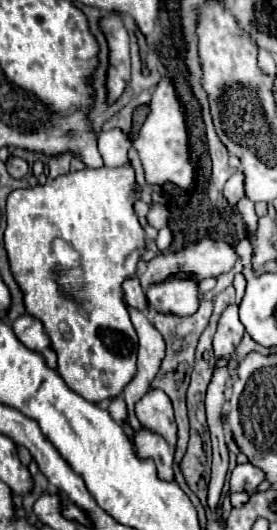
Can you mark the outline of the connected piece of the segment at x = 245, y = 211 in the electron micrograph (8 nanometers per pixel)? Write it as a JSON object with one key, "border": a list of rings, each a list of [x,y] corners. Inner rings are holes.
{"border":[[[244,197],[239,201],[236,206],[236,209],[246,223],[248,230],[247,239],[251,241],[254,238],[258,224],[258,216],[255,211],[255,205],[248,198]]]}

